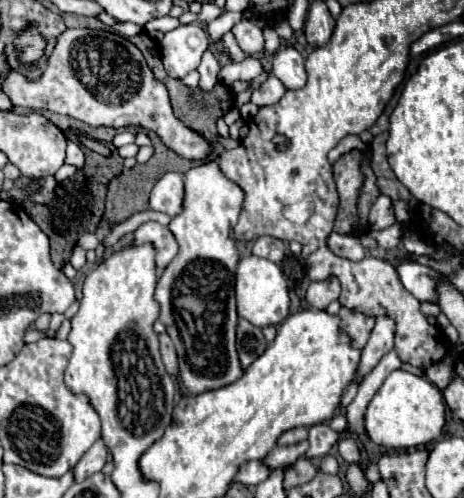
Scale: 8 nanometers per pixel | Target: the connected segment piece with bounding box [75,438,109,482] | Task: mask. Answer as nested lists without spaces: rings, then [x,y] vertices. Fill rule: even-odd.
[[[99,438],[99,440],[83,454],[83,458],[77,462],[77,466],[75,466],[75,480],[81,482],[81,480],[85,480],[87,476],[99,472],[99,470],[105,466],[107,456],[109,456],[109,450],[107,450],[103,438]]]

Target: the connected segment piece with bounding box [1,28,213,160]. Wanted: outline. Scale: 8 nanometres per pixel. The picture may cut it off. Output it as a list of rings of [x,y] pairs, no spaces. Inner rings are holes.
[[[67,28],[57,36],[55,48],[47,58],[47,68],[39,80],[9,70],[1,88],[13,106],[67,114],[93,127],[143,126],[153,130],[165,146],[187,160],[203,160],[213,152],[211,142],[175,118],[165,84],[147,68],[141,50],[125,36],[111,30]]]

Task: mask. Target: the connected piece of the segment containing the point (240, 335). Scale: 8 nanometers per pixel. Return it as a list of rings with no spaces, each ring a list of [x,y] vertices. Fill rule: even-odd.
[[[239,318],[237,326],[237,352],[239,352],[239,362],[241,368],[245,370],[251,362],[255,362],[267,348],[267,342],[261,334],[261,328],[249,324],[247,320]]]

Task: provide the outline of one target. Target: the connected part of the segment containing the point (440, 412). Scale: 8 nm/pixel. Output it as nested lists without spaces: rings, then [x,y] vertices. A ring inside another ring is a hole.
[[[395,370],[387,376],[381,390],[373,396],[365,412],[365,430],[369,438],[389,450],[421,446],[437,440],[445,426],[443,392],[425,376],[413,376],[405,370]]]

